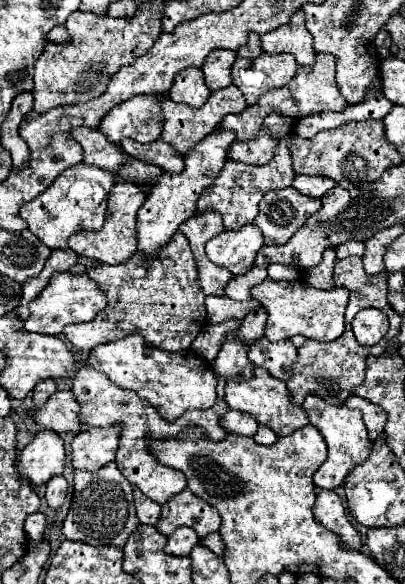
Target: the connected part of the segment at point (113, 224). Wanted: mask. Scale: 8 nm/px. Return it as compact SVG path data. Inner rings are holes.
M116 182L112 186L112 192L108 194L108 214L104 226L96 232L76 232L74 236L70 236L68 246L80 256L100 260L104 264L120 264L128 260L136 252L136 212L144 204L144 200L146 194L140 190L140 186L130 182Z

